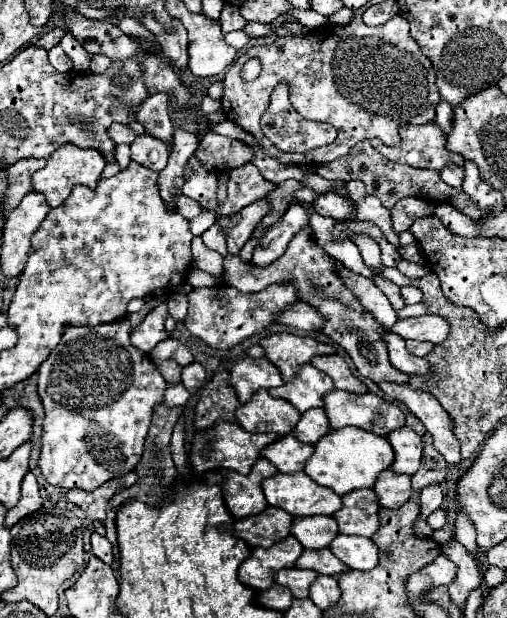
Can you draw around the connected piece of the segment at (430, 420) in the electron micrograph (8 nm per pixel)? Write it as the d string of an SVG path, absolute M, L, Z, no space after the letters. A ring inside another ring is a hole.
M381 382L379 388L391 396L397 402L403 402L429 430L433 436L435 448L441 452L441 456L449 464L457 464L461 460L459 454L459 440L453 432L453 420L449 414L443 410L443 406L437 402L433 394L421 392L421 390L411 390L411 386L395 386L389 382Z

